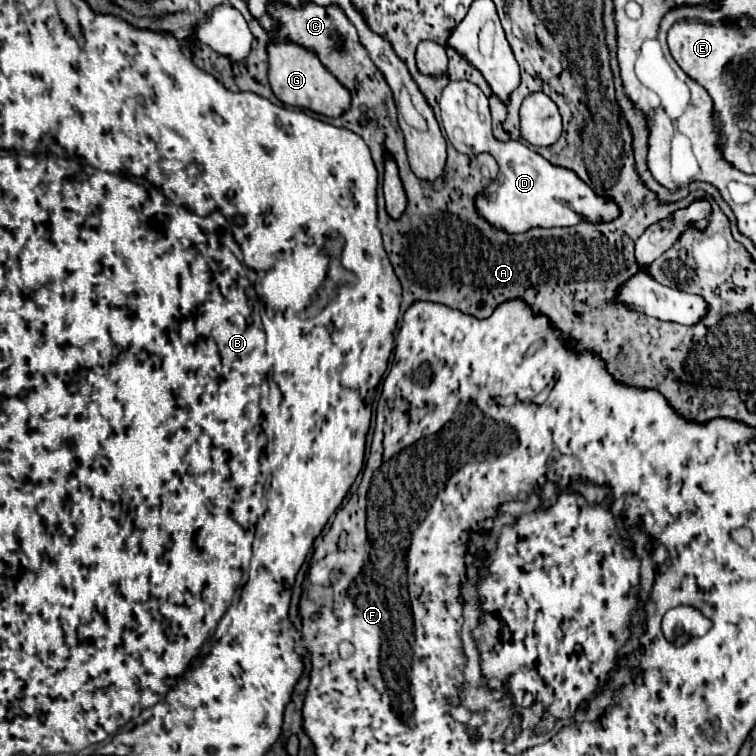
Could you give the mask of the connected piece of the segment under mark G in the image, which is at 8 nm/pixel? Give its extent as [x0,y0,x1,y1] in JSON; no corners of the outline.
[268,42,350,118]

